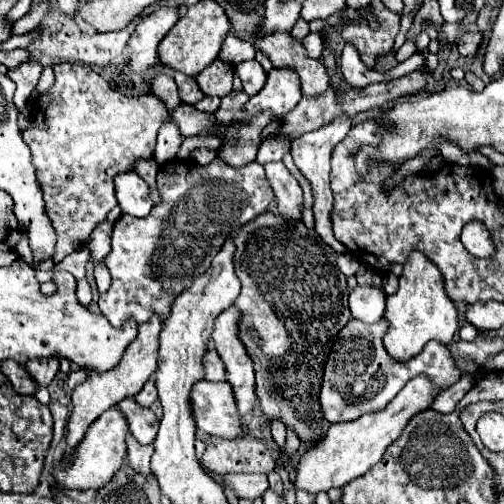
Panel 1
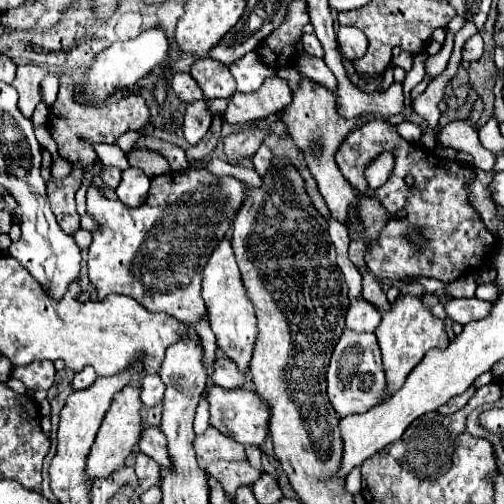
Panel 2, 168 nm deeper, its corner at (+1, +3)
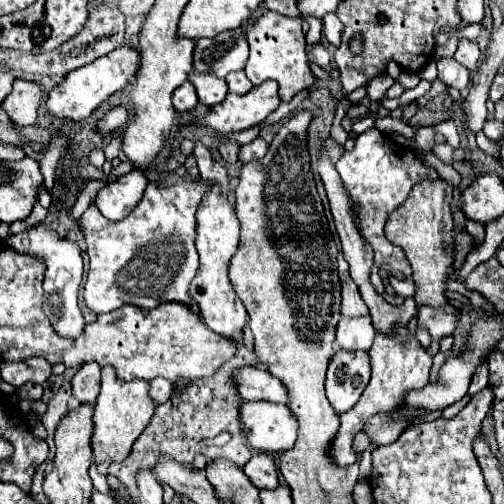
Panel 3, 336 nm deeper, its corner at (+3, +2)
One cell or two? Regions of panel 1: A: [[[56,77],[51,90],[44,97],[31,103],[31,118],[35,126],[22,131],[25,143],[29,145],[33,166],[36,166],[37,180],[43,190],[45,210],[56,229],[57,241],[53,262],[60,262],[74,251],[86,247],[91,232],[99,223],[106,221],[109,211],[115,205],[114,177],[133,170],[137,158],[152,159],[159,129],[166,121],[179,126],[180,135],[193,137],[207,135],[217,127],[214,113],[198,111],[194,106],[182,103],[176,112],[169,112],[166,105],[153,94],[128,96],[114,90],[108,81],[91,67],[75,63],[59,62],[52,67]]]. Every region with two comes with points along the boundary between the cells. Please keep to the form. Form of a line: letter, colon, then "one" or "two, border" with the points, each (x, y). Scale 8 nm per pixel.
A: one

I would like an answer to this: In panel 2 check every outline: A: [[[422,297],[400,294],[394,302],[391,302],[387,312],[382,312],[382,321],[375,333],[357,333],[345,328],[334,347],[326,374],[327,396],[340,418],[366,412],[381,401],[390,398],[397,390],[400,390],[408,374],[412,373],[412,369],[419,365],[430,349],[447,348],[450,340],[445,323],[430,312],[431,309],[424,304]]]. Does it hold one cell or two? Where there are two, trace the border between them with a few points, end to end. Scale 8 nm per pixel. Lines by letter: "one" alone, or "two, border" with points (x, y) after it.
A: two, border (375, 333), (374, 335), (381, 353), (386, 385), (384, 399)

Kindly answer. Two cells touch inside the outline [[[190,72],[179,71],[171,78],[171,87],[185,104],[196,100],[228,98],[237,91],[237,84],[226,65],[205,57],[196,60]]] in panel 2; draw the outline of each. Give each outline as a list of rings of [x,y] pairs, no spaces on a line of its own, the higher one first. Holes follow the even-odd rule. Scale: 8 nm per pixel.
[[[210,57],[196,60],[189,71],[206,99],[225,99],[233,96],[237,91],[236,81],[228,66],[212,61]]]
[[[179,71],[171,79],[173,92],[185,104],[205,98],[200,86],[198,86],[198,83],[192,78],[191,74]]]

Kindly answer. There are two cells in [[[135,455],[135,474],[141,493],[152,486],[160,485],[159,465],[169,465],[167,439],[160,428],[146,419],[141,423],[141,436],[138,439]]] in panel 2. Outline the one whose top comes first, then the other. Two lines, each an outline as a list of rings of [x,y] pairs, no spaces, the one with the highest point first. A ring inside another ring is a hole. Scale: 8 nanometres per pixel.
[[[146,419],[141,423],[141,436],[136,450],[153,458],[153,461],[159,465],[169,465],[166,436],[162,434],[159,427],[150,424]]]
[[[136,450],[135,455],[135,474],[137,477],[138,487],[141,493],[146,492],[152,486],[160,485],[159,464],[149,458],[146,454]]]

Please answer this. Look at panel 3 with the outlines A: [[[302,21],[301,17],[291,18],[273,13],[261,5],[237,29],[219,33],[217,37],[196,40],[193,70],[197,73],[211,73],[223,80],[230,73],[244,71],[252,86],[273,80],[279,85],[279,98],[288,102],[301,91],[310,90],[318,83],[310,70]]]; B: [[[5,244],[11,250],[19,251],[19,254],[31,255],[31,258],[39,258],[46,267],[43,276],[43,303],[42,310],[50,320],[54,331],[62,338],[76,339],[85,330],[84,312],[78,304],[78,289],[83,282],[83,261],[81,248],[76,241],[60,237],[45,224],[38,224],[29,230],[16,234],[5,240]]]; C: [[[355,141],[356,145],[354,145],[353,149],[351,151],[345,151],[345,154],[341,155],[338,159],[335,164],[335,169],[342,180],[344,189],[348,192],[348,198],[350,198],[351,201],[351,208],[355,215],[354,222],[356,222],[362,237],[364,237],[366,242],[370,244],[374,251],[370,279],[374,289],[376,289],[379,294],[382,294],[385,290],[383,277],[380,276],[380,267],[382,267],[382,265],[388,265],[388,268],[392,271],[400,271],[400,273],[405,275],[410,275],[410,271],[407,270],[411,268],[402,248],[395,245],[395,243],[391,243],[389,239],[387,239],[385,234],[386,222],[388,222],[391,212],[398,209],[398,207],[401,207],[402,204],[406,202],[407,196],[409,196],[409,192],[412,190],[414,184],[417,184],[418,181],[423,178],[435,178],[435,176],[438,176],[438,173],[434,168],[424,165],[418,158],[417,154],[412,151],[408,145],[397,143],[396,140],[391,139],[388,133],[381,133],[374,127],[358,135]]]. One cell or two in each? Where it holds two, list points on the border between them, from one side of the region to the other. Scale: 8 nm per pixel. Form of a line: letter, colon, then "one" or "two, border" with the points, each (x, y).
A: two, border (265, 11), (244, 32), (248, 45), (248, 55), (242, 68), (243, 70)
B: one
C: one

